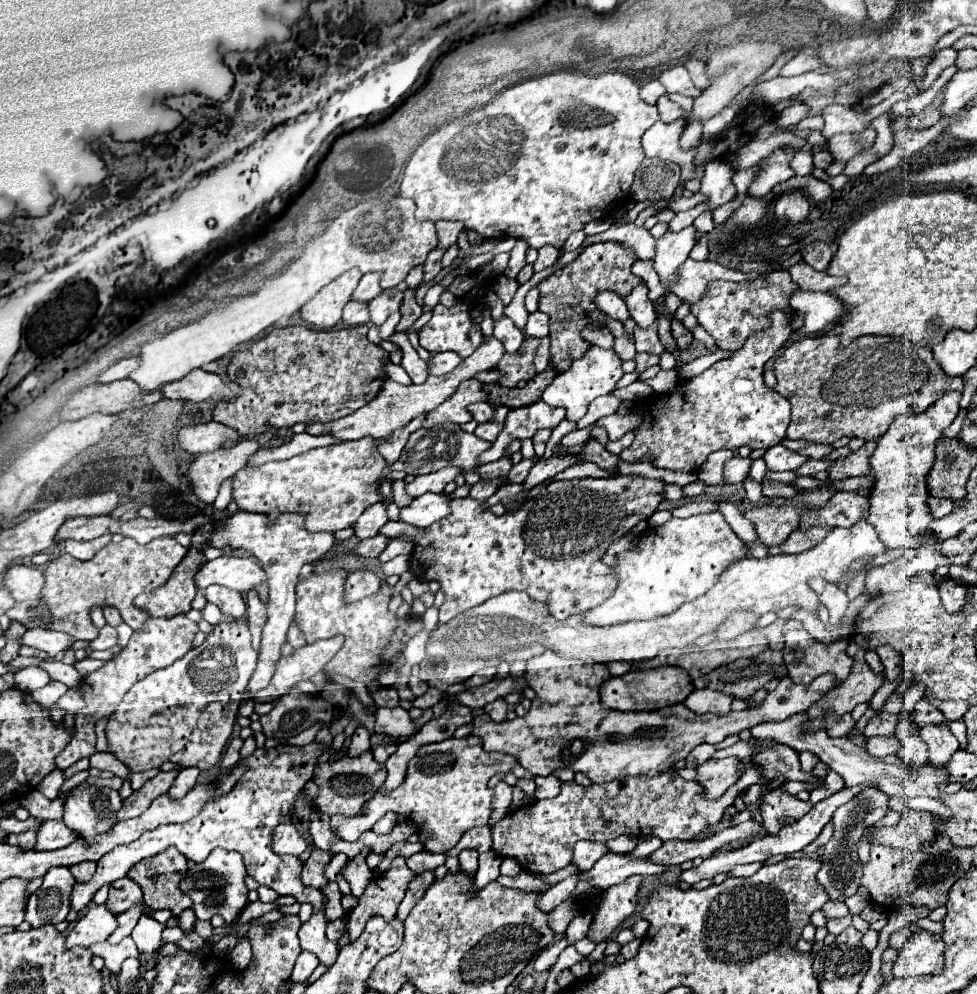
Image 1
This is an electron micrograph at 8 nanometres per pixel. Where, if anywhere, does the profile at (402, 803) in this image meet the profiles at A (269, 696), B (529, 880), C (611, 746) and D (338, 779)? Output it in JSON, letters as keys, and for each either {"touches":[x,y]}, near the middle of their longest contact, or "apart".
{"A":"apart","B":"apart","C":{"touches":[494,751]},"D":{"touches":[359,812]}}

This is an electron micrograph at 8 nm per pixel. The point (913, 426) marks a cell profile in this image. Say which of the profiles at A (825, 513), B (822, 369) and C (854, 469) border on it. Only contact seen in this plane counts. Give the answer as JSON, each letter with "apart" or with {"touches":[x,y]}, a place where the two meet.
{"A":{"touches":[869,507]},"B":{"touches":[918,412]},"C":{"touches":[871,455]}}

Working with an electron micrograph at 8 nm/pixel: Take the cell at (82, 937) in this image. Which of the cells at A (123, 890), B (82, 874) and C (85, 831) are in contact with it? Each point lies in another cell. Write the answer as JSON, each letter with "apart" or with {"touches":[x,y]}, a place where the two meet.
{"A":{"touches":[109,910]},"B":"apart","C":"apart"}

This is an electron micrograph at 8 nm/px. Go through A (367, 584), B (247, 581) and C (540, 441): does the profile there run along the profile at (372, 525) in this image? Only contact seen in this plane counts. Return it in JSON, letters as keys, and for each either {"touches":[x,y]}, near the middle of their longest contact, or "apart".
{"A":"apart","B":"apart","C":"apart"}

